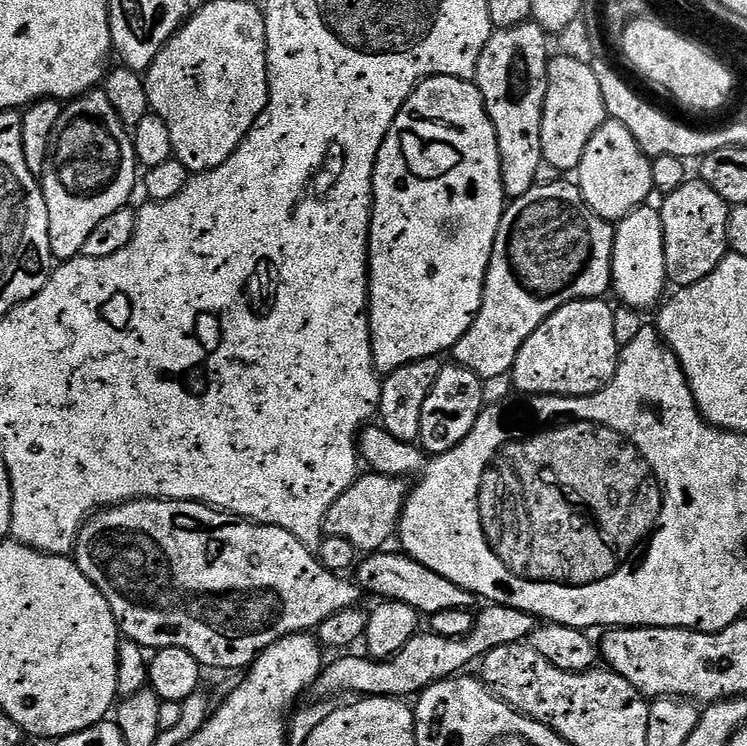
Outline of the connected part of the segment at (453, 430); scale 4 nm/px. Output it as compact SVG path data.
M448 362L438 374L438 382L430 390L425 404L422 406L422 430L418 441L419 447L428 454L439 454L454 450L474 430L474 422L478 422L480 413L486 405L483 400L484 381L461 364Z

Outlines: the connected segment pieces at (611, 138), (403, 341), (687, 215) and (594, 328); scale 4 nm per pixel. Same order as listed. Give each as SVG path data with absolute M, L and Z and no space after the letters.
M609 118L594 138L590 138L590 146L586 146L586 154L582 154L578 187L586 206L590 206L594 214L609 222L619 222L641 207L648 195L653 195L651 169L651 159L640 149L638 142L634 142L634 134L630 134L622 122Z
M453 76L421 80L398 110L372 175L368 321L377 372L387 374L415 360L439 357L470 330L482 306L484 279L505 207L498 138L475 83Z
M690 178L659 205L668 279L677 289L702 282L729 255L726 226L729 204L699 178Z
M607 299L572 300L550 314L518 350L511 376L515 391L529 396L589 396L611 382L620 359L616 316Z

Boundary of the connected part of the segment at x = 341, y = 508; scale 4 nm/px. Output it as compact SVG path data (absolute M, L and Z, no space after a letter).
M369 471L367 475L357 475L346 494L342 494L342 498L330 506L324 519L327 535L346 538L360 554L381 551L387 545L384 543L397 535L400 515L404 512L404 503L408 501L410 491L407 479L374 471Z

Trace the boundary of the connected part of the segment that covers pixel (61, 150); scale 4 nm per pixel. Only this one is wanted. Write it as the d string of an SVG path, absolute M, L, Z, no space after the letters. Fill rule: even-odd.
M93 90L76 97L61 111L60 123L63 127L55 137L54 151L42 173L42 187L50 218L50 250L57 261L63 262L75 260L83 253L86 238L90 238L94 226L98 226L102 218L110 218L114 210L129 207L128 199L132 191L138 188L138 161L129 125L118 118L114 106L110 106L110 98L106 98L102 90Z

